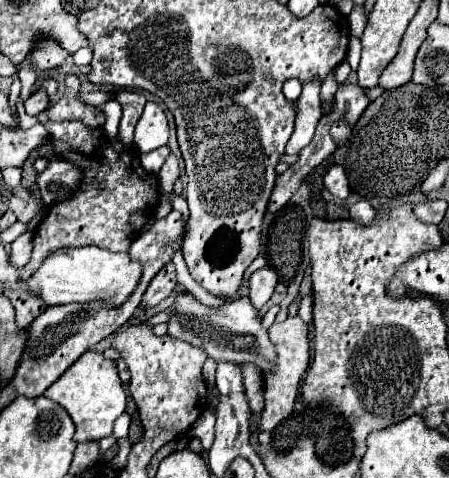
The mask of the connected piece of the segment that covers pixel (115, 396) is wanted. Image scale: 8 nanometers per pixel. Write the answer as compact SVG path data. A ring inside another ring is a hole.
M88 350L84 352L74 366L70 366L46 392L46 398L58 402L70 414L76 434L76 442L96 442L112 434L112 426L116 418L126 410L126 394L122 390L122 382L112 360L106 360L100 352Z

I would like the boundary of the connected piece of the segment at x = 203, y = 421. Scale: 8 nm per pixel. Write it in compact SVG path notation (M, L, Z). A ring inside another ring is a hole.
M204 410L198 416L198 420L192 424L192 428L190 428L190 434L202 440L204 450L210 450L210 446L214 442L214 424L216 424L214 412L212 410Z

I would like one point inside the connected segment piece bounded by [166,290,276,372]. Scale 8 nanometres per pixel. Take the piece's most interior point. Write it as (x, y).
(234, 329)

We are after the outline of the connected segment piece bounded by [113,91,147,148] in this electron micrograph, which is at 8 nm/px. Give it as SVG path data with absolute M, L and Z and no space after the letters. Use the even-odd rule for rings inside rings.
M122 91L114 93L114 98L122 107L122 117L119 123L119 137L128 148L134 145L134 129L147 102L139 92Z

